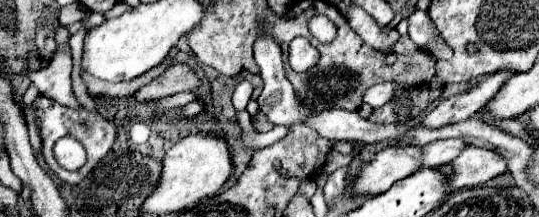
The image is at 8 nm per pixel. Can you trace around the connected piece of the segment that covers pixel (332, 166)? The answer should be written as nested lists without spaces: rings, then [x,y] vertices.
[[[362,142],[357,143],[357,147],[352,150],[352,152],[348,155],[341,155],[334,149],[328,154],[327,162],[323,167],[323,171],[326,174],[331,174],[336,169],[342,166],[347,166],[353,157],[360,152],[360,147],[363,147],[365,144]]]

